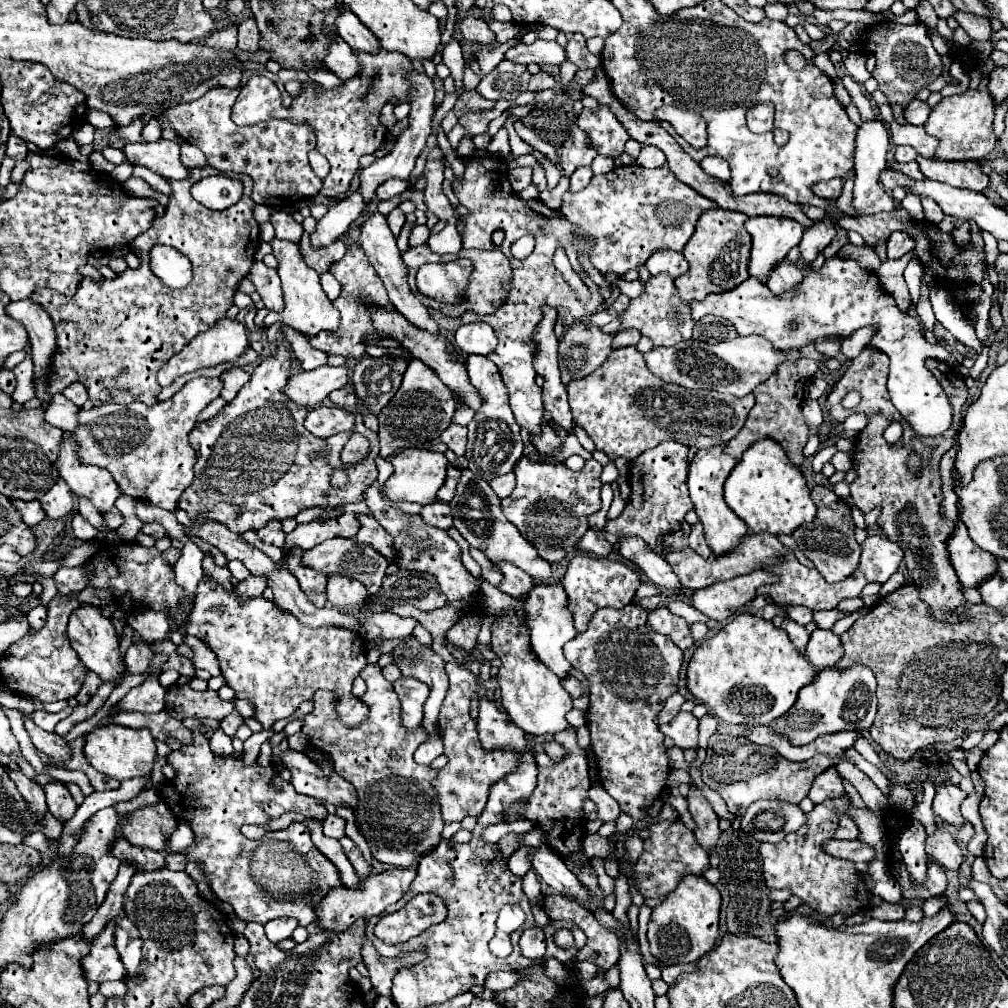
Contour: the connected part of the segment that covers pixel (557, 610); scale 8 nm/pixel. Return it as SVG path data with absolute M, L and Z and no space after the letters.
M550 578L546 580L546 584L534 584L534 592L530 592L530 598L526 598L524 604L528 616L526 622L530 626L530 638L532 638L532 650L536 652L536 656L560 678L564 680L566 676L570 676L570 668L572 664L564 658L562 654L562 646L572 640L576 636L574 624L572 624L572 614L566 608L566 592L562 586L560 578Z

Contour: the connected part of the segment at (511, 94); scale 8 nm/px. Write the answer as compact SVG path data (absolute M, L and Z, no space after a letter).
M502 60L488 76L484 76L478 84L478 92L488 100L514 100L526 86L528 86L530 74L526 66Z

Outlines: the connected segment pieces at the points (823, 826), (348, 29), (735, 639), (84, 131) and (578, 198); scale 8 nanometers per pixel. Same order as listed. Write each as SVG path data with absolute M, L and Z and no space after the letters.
M844 796L840 800L826 800L808 814L806 824L798 830L788 834L778 844L762 844L760 854L764 858L764 878L770 888L790 888L794 896L800 896L808 906L822 912L824 916L834 916L836 912L854 914L862 908L868 908L870 892L866 888L866 882L862 880L860 872L856 870L854 862L832 858L822 850L822 842L832 838L840 812L846 812L850 804L850 798Z
M340 6L340 14L336 18L336 34L346 40L354 52L376 54L380 50L378 38L358 20L354 12L344 6Z
M738 614L732 622L726 624L716 636L706 638L702 646L694 652L688 664L688 690L696 700L702 700L708 706L708 712L718 716L730 724L746 724L746 726L766 726L772 720L786 714L798 698L800 688L812 682L818 670L800 654L800 650L790 642L786 630L776 628L772 622L752 616L752 614Z
M84 122L82 128L80 128L78 132L74 132L72 138L78 140L82 146L84 146L84 144L92 144L92 140L94 140L94 126L92 126L90 122Z
M632 164L632 166L618 166L612 172L602 176L592 176L590 184L580 192L566 192L562 196L560 212L566 214L566 218L576 226L574 236L584 238L592 244L588 256L590 256L590 262L600 270L600 274L614 272L620 276L628 272L630 268L644 264L650 258L650 254L654 254L656 250L670 248L680 252L690 240L690 236L694 234L698 218L712 208L718 208L718 206L712 200L700 196L696 190L690 190L684 182L680 182L672 174L668 166L648 170L648 168Z

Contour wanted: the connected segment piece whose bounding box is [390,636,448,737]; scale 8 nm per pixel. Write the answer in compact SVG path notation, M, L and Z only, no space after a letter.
M414 636L404 638L404 642L396 646L390 654L394 658L394 666L400 668L402 676L424 680L424 684L428 684L430 698L428 698L428 704L424 706L422 726L426 728L428 737L436 734L440 704L448 690L448 676L444 670L444 660L432 648L418 644Z

